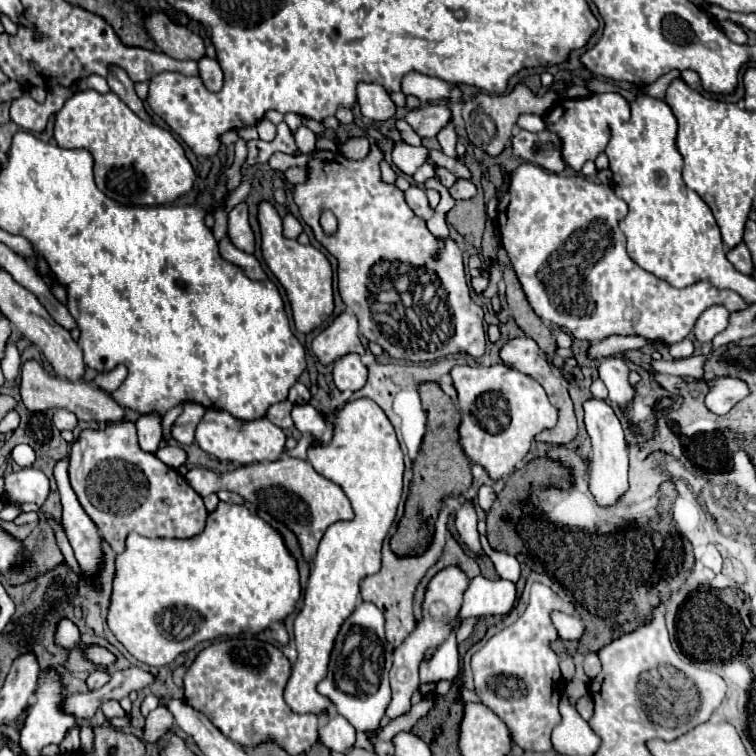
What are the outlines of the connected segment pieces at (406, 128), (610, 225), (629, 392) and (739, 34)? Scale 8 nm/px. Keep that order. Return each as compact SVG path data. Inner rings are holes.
M395 120L395 124L397 124L397 130L399 130L403 142L407 142L411 146L421 146L421 138L413 132L413 128L405 120Z
M523 162L511 172L509 190L499 200L497 212L502 247L509 254L531 308L547 326L557 324L567 328L579 340L597 342L607 336L621 334L675 344L693 330L697 318L709 306L721 304L729 312L747 308L747 302L739 294L733 290L719 290L707 280L695 282L687 288L673 288L637 266L627 256L625 234L619 230L619 222L627 216L627 204L615 196L609 184L595 184L579 174L559 176L531 162Z
M605 358L599 366L599 378L605 382L609 390L609 402L617 404L627 422L629 422L629 432L635 436L641 436L639 424L631 420L633 414L633 398L635 398L635 388L629 384L629 368L625 360L621 358Z
M725 21L720 23L721 29L726 36L736 44L747 44L748 37L745 31L733 22Z

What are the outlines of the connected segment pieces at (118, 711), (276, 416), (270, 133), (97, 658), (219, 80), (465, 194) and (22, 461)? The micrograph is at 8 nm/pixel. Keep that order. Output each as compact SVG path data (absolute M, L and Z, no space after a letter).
M107 700L107 702L103 702L101 710L103 710L103 714L105 714L107 720L111 720L111 718L115 718L115 716L125 716L125 710L119 706L117 700Z
M289 400L277 402L277 404L273 404L273 406L269 408L267 418L269 418L275 426L279 426L279 428L285 430L285 428L293 426L293 420L291 420L291 408L293 408L293 404L291 404Z
M261 120L261 122L257 124L257 132L259 132L259 138L261 138L261 140L271 142L271 140L275 138L275 124L269 122L269 120Z
M91 646L91 648L87 648L87 656L89 656L89 660L93 660L93 662L97 662L97 664L111 664L111 662L115 660L115 656L113 656L109 650L101 648L101 646Z
M205 56L197 64L199 64L199 70L201 70L201 80L203 80L205 88L211 90L211 92L221 90L221 86L223 86L223 72L221 72L221 66L217 64L217 60L211 60L209 56Z
M461 178L457 180L457 184L449 188L449 194L453 200L469 200L475 196L475 192L477 192L475 184L471 180L461 180Z
M27 444L15 446L15 450L13 450L11 456L13 456L13 460L15 460L21 468L27 468L27 466L31 466L31 464L35 462L35 452L33 452L33 448L27 446Z

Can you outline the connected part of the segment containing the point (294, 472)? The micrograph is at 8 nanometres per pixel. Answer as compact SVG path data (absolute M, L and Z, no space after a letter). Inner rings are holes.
M283 456L277 462L257 462L257 464L241 466L227 474L215 474L207 468L191 468L185 478L199 496L209 496L219 490L229 490L229 492L241 494L245 502L261 504L261 508L269 510L269 514L275 520L283 522L297 534L305 558L315 556L315 550L327 526L331 526L337 520L353 518L351 504L347 496L343 494L343 490L331 480L317 474L309 462L299 460L299 458Z

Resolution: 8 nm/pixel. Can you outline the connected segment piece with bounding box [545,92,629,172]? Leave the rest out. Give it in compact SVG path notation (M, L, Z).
M591 94L587 98L577 100L559 100L557 106L545 116L547 130L559 134L563 142L563 158L567 166L571 166L575 172L581 172L583 164L587 160L595 160L611 140L611 122L625 122L629 118L629 102L621 94Z

